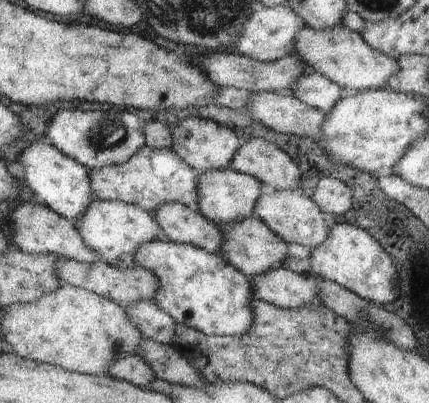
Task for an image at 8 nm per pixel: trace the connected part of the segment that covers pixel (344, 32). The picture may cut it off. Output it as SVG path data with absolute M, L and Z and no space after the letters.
M303 25L293 35L292 50L291 54L295 54L299 61L349 93L385 88L388 76L398 72L395 59L373 50L358 32L343 25L319 30Z

